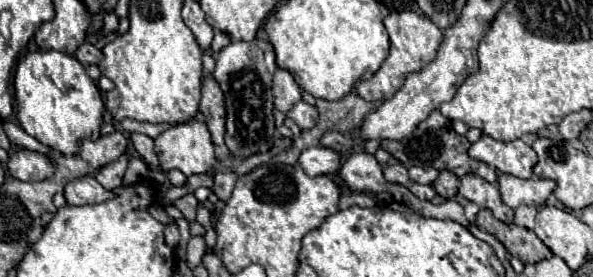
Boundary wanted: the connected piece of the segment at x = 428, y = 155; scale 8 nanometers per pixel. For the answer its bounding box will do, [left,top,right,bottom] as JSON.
[381,126,479,176]

